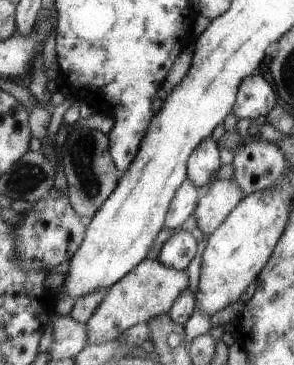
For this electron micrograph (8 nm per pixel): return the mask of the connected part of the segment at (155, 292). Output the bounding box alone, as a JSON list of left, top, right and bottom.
[84,258,189,345]

